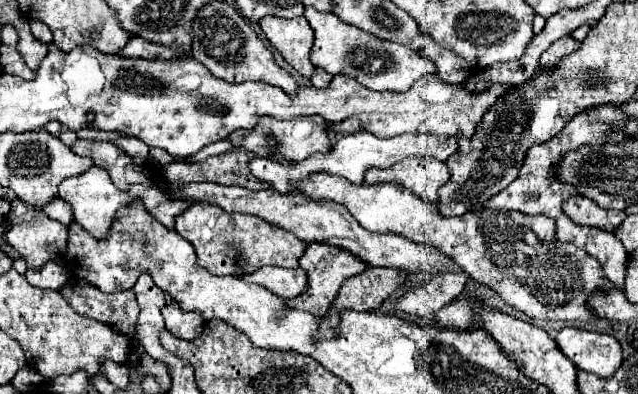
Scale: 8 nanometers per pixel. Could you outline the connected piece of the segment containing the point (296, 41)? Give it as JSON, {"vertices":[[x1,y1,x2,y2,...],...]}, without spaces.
{"vertices":[[263,17,259,25,265,37,271,41,271,45,283,55,283,59,291,67,295,67,305,77,313,75,315,67,309,59,309,51,313,47,313,29,309,27,305,17]]}

